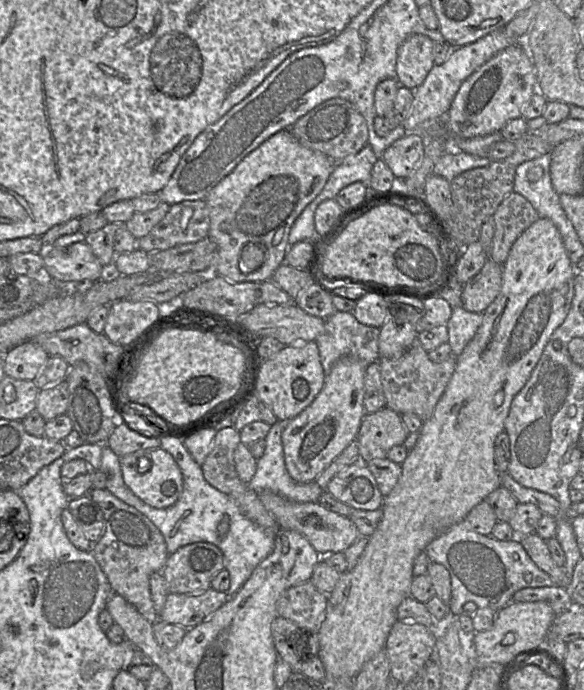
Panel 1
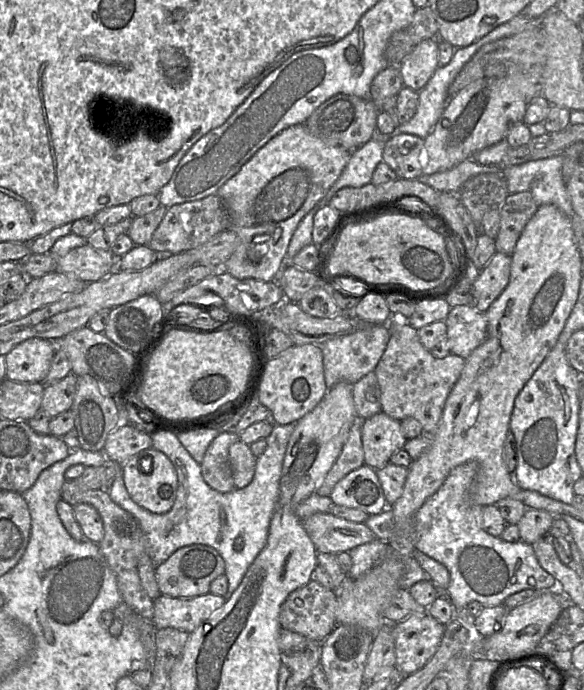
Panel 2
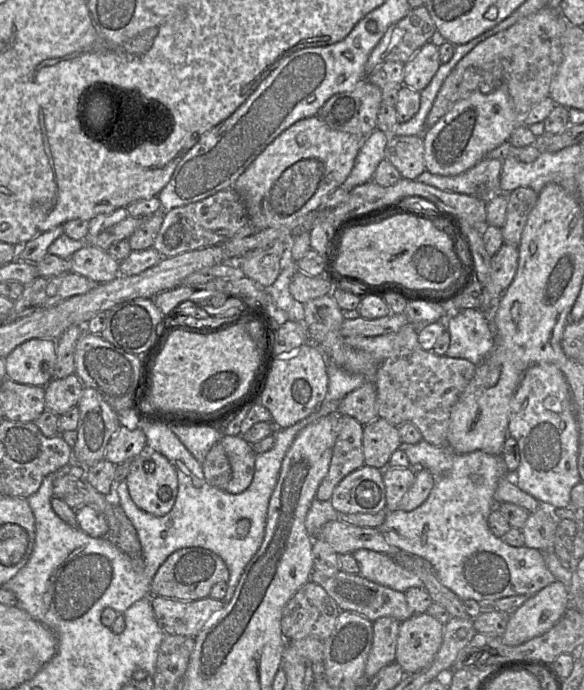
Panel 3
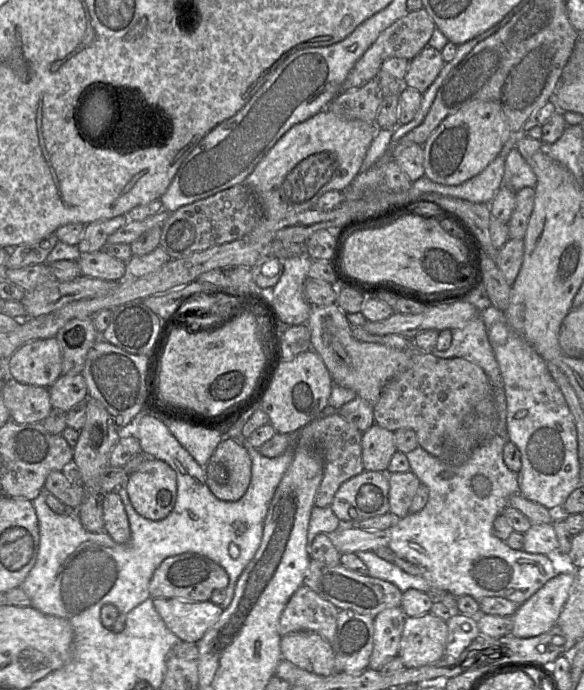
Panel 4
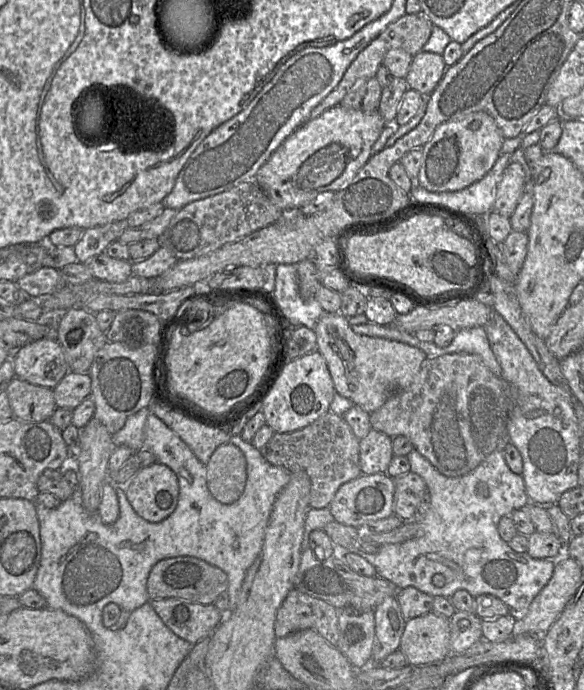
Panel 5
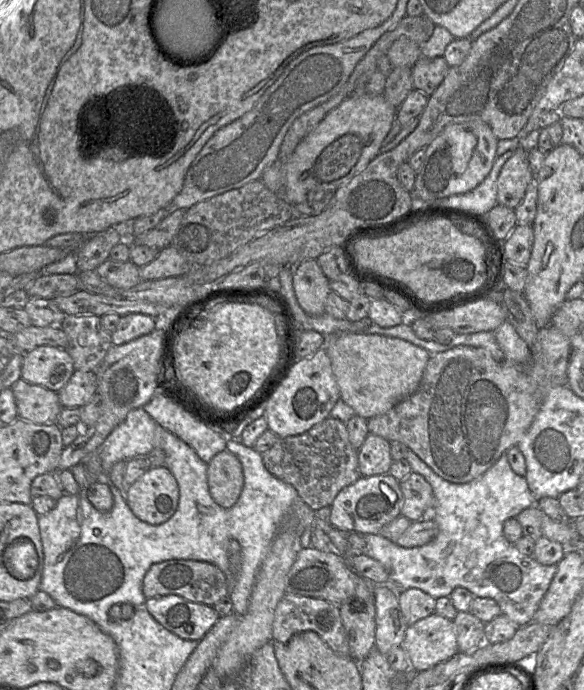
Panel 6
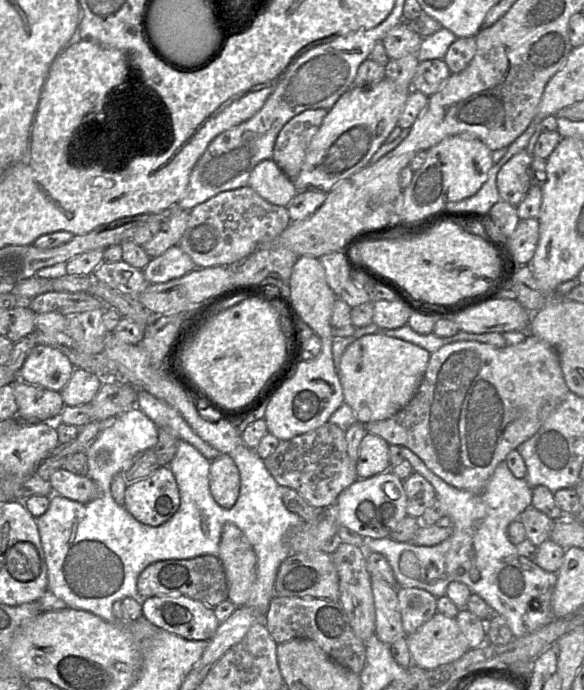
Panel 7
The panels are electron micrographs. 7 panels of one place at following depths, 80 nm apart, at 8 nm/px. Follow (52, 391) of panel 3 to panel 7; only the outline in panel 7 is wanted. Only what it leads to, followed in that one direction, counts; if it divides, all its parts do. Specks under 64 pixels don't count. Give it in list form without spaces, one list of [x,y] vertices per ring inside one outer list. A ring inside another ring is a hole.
[[[75,368],[70,380],[60,394],[66,406],[90,404],[104,379],[99,375],[82,368]]]

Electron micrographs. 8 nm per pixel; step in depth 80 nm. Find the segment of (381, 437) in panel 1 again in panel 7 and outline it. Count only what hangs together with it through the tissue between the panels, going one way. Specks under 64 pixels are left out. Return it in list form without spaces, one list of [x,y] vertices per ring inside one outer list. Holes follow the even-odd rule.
[[[372,433],[365,434],[356,461],[358,479],[371,478],[390,470],[389,446],[383,438]]]

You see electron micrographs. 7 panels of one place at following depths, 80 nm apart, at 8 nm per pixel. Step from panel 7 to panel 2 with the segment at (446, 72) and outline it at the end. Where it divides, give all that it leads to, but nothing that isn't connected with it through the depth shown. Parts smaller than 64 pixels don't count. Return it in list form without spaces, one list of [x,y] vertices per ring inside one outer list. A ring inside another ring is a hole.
[[[433,39],[421,41],[399,65],[404,87],[419,92],[438,66],[438,44]]]

